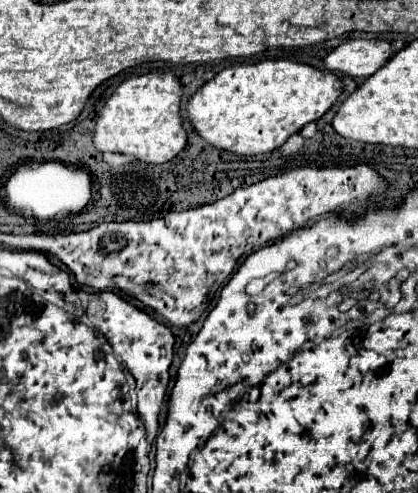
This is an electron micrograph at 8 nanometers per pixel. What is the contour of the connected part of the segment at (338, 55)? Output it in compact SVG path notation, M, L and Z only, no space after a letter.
M349 39L325 57L325 69L365 81L377 69L381 69L393 57L393 53L395 49L389 41Z

